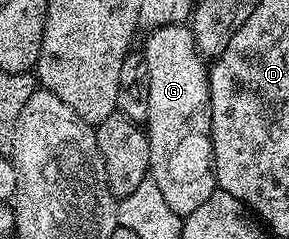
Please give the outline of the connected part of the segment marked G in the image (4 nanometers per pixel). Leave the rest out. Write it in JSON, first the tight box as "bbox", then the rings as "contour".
{"bbox":[143,24,217,219],"contour":[[[188,24],[160,25],[148,34],[143,48],[147,67],[147,132],[149,135],[149,177],[159,187],[167,207],[183,219],[195,207],[207,203],[217,189],[217,174],[213,168],[213,140],[211,139],[211,107],[209,106],[209,69],[202,54],[197,52],[193,30]]]}

